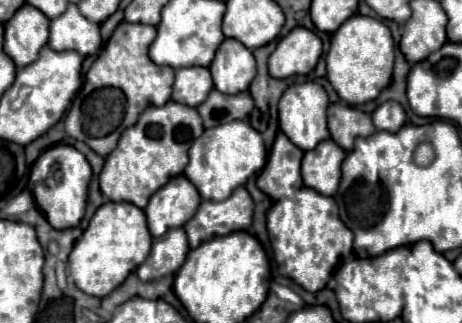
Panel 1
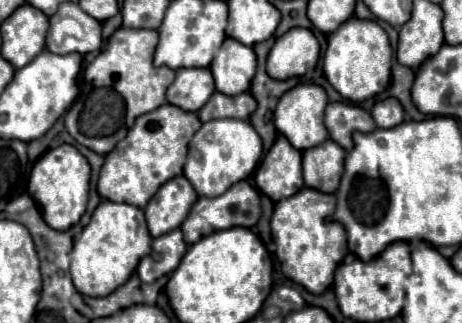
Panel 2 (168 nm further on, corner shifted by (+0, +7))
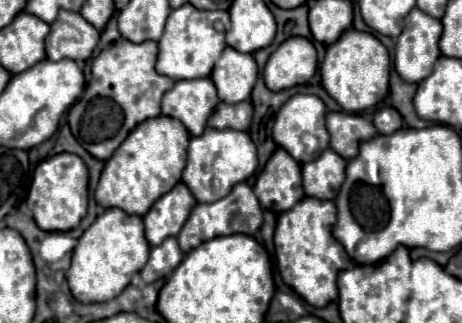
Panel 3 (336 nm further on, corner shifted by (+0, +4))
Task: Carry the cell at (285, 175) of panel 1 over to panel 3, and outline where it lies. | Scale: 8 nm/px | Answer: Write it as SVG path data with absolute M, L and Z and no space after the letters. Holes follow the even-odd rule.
M277 149L255 181L255 195L265 209L269 209L277 215L281 211L289 211L289 207L293 207L297 201L301 201L305 197L303 187L301 187L301 165L285 149Z

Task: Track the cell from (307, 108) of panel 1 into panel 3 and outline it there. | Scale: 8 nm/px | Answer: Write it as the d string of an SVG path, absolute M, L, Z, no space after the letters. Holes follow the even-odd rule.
M293 95L277 113L275 125L273 125L273 141L289 151L289 155L293 155L293 159L297 159L297 163L308 163L316 158L319 154L329 147L329 133L325 129L325 115L327 109L323 105L323 101L315 95Z

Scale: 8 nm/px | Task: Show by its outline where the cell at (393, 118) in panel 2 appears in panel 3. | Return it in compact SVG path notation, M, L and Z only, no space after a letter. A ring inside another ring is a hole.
M383 107L383 109L379 109L379 111L375 113L373 123L375 123L377 131L383 133L383 135L389 135L389 133L393 133L393 131L397 131L397 129L403 127L403 119L401 119L399 111L393 109L393 107Z

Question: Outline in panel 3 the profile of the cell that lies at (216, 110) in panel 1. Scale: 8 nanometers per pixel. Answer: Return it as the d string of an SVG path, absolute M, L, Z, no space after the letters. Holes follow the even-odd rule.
M251 101L235 103L235 105L219 103L219 107L209 117L209 127L217 127L217 129L233 127L237 131L247 131L251 125L251 117L253 117Z

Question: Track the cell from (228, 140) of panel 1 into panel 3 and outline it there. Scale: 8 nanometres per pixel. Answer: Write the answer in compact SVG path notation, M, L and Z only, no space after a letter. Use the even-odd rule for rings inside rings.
M207 127L203 135L191 137L187 152L183 183L193 191L197 203L213 203L213 199L221 199L221 195L227 195L237 183L247 181L257 169L257 149L245 131L219 131Z

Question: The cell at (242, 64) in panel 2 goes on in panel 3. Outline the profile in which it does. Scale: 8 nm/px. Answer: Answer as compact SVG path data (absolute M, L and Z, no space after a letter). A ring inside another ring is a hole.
M225 47L211 79L223 103L241 103L249 99L253 83L257 81L257 63L253 55Z

